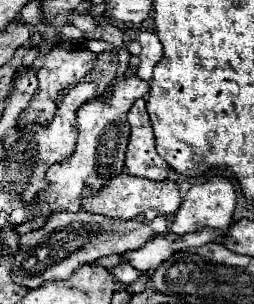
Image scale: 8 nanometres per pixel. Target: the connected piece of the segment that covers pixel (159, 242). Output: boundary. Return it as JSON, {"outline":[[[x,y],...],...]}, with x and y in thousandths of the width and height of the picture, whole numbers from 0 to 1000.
{"outline":[[[803,750],[803,757],[780,757],[780,763],[748,763],[748,770],[724,770],[724,776],[701,776],[701,770],[677,770],[677,763],[646,763],[646,770],[614,770],[598,789],[583,789],[583,803],[551,809],[543,822],[488,829],[480,849],[512,875],[528,875],[535,888],[614,888],[677,829],[701,829],[709,816],[819,803],[850,776],[874,776],[874,770],[882,763],[835,763],[827,750]]]}

